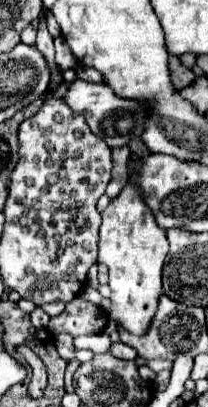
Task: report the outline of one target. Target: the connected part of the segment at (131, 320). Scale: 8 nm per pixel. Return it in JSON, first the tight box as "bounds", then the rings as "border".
{"bounds":[98,179,170,335],"border":[[[128,179],[120,195],[102,211],[98,247],[98,263],[104,263],[110,271],[110,319],[134,335],[144,335],[156,313],[158,297],[162,295],[162,265],[170,243],[166,231],[154,221],[150,207],[142,201],[138,189],[134,189],[134,181]]]}

